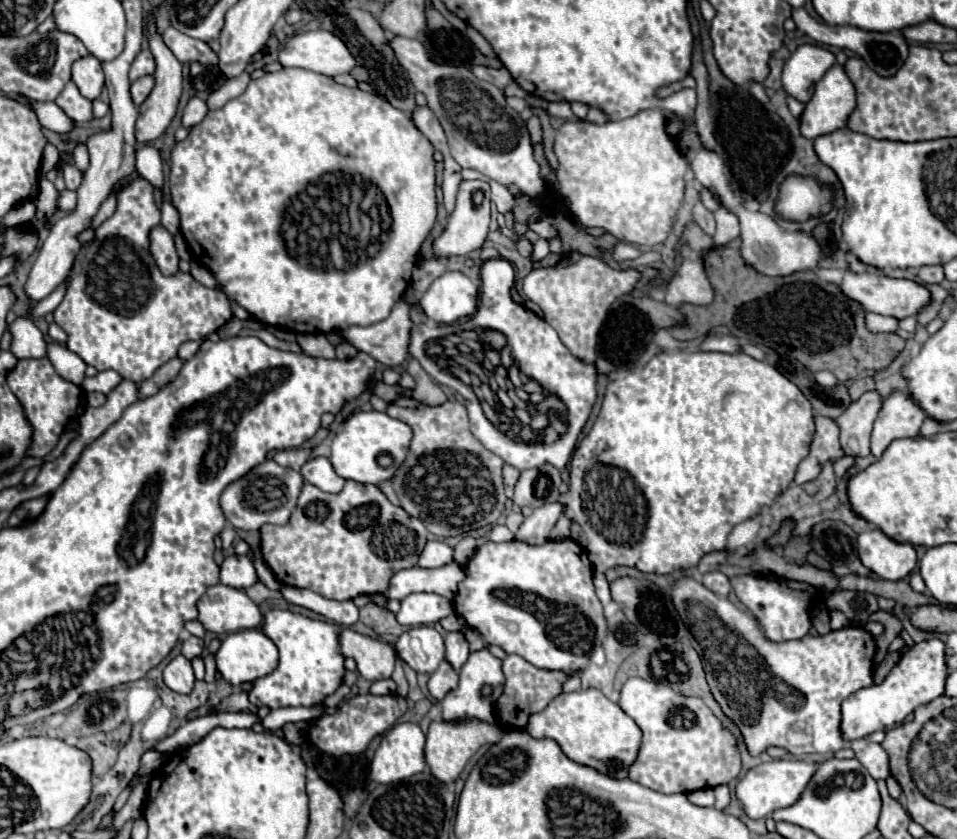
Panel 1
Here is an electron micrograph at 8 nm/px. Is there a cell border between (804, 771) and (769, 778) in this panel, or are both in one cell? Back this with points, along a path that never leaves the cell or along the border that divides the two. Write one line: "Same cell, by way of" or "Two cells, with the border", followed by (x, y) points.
Same cell, by way of (780, 768)

